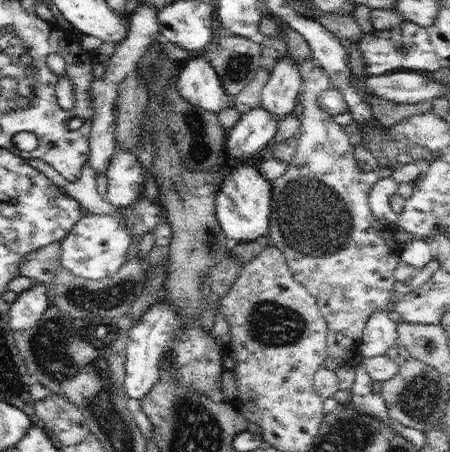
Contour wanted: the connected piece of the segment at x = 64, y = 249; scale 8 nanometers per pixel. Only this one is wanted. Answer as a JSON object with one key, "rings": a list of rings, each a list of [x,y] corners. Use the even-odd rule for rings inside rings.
{"rings":[[[140,194],[138,202],[132,208],[119,208],[122,215],[92,215],[86,214],[70,229],[66,238],[60,241],[61,268],[69,270],[74,276],[82,276],[90,280],[104,280],[114,276],[126,262],[126,253],[130,245],[140,236],[153,232],[160,215],[166,213],[160,202],[152,203]]]}

